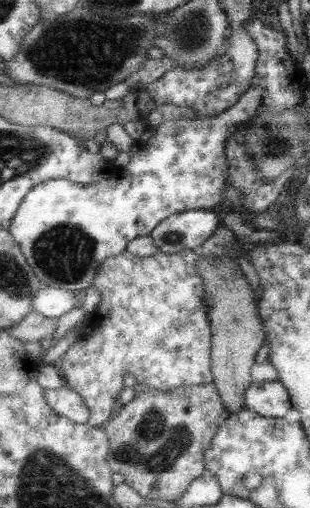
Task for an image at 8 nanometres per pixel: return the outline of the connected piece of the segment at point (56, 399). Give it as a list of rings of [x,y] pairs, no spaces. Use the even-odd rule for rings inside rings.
[[[67,385],[57,389],[44,389],[43,397],[47,405],[57,413],[75,423],[87,423],[90,411],[82,397]]]

